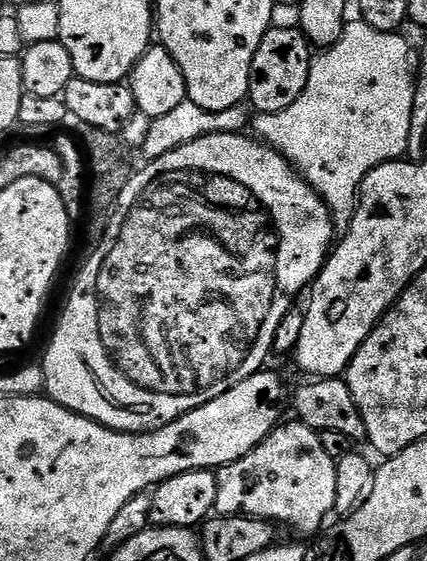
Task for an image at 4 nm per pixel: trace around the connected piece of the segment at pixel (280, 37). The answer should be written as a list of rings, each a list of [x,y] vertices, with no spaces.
[[[272,26],[261,38],[261,46],[257,46],[257,54],[251,67],[251,91],[249,103],[256,113],[280,112],[297,98],[301,98],[301,90],[305,90],[305,82],[309,82],[309,70],[313,59],[313,45],[298,27],[279,28]]]

